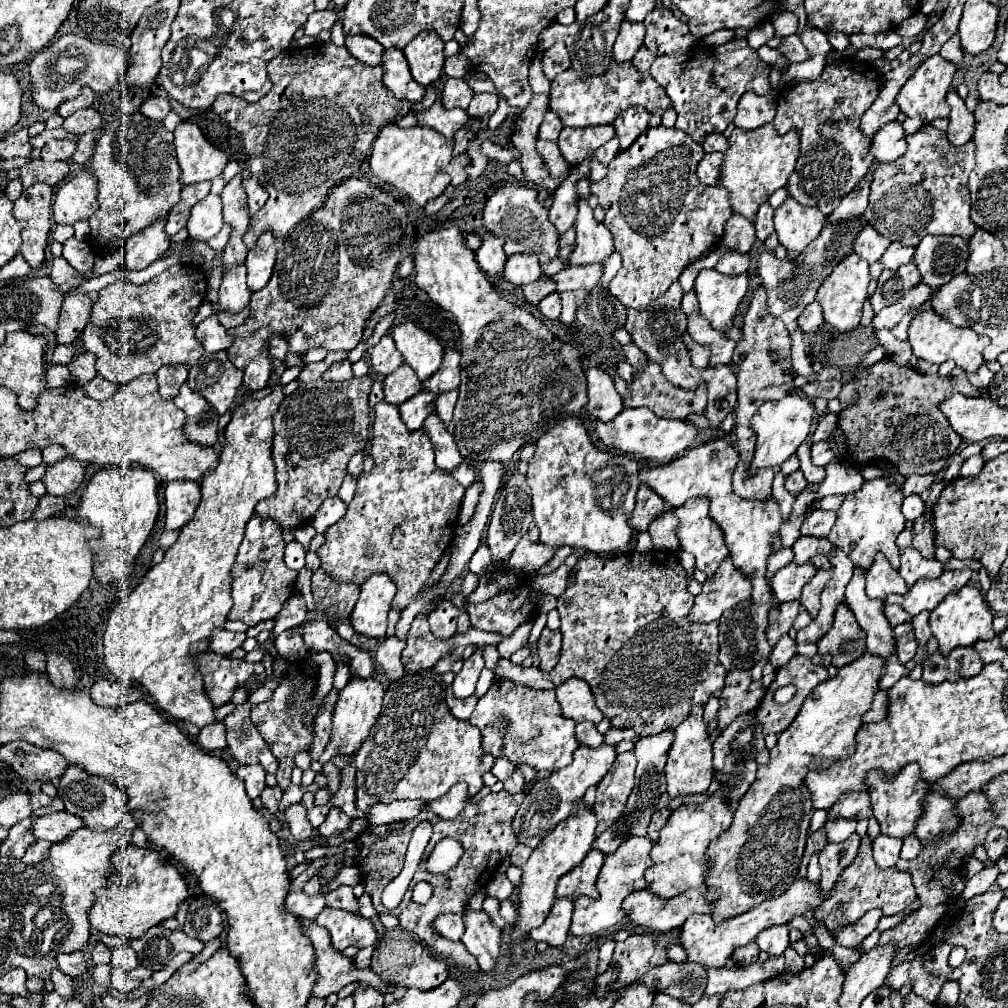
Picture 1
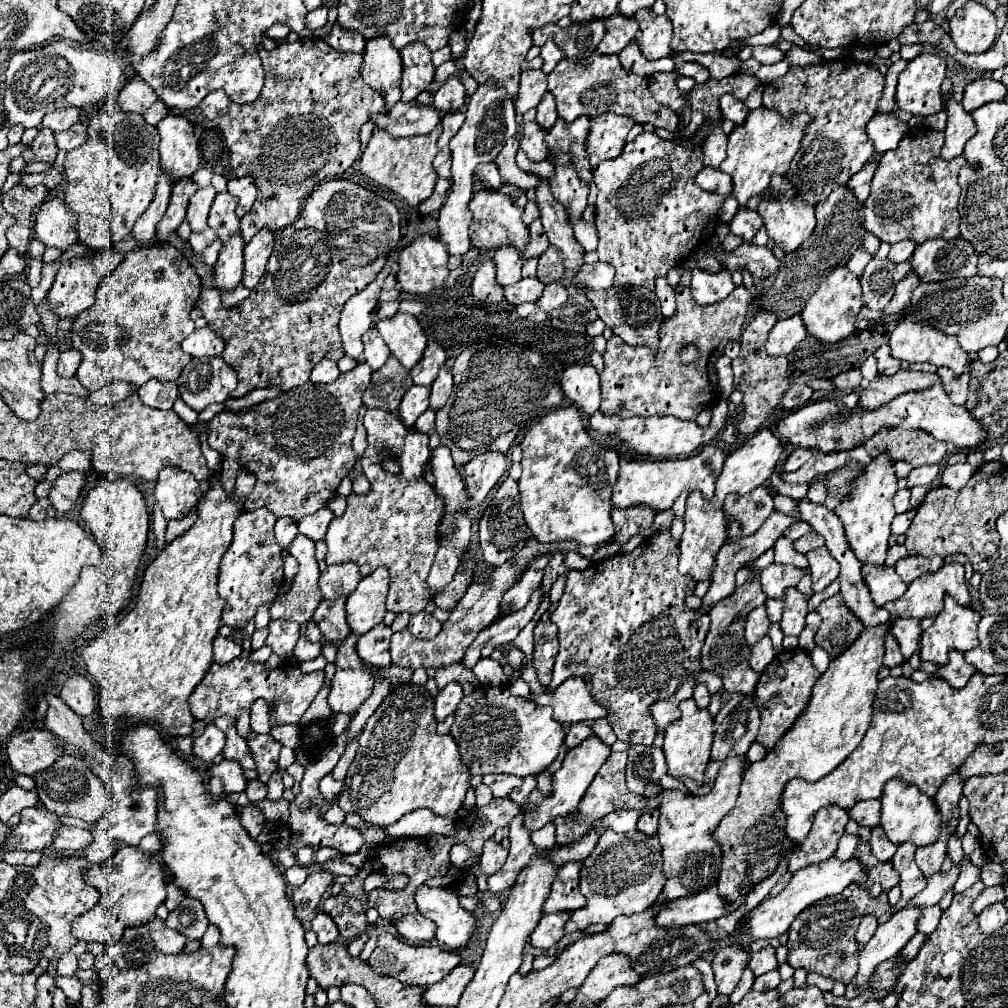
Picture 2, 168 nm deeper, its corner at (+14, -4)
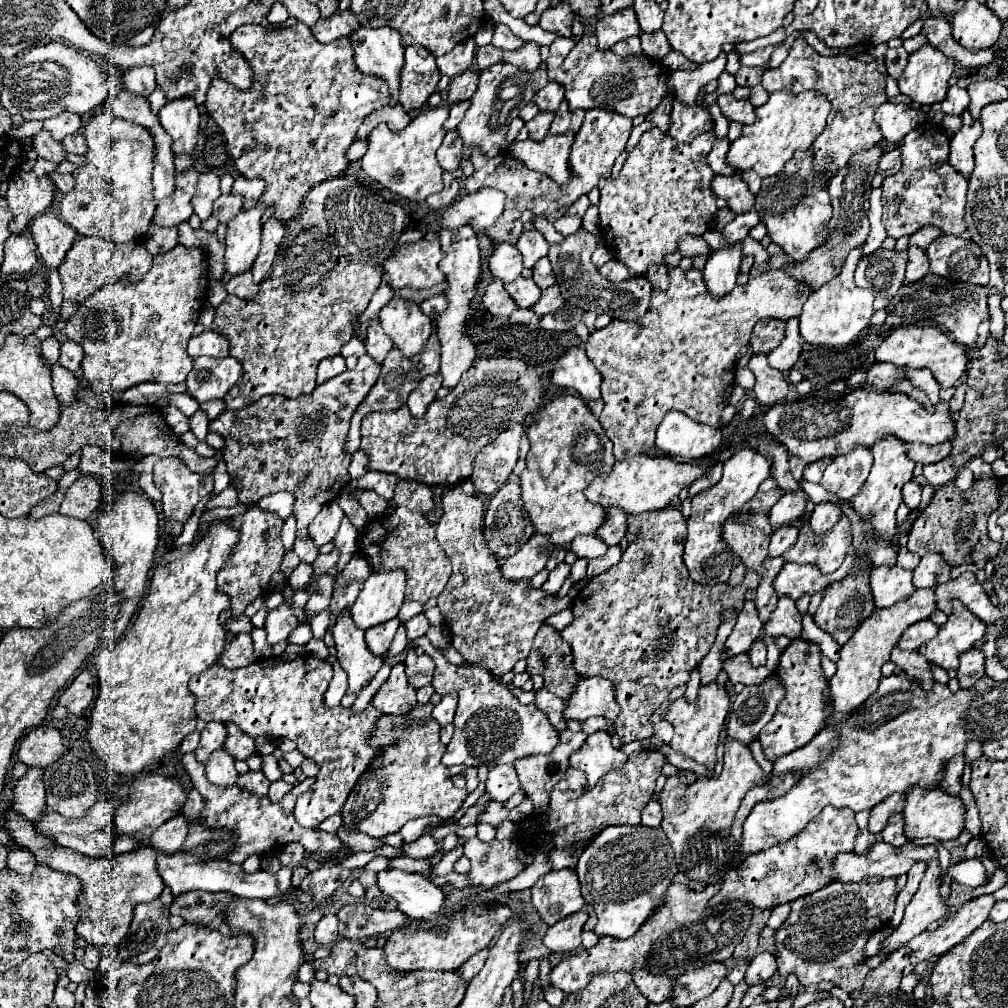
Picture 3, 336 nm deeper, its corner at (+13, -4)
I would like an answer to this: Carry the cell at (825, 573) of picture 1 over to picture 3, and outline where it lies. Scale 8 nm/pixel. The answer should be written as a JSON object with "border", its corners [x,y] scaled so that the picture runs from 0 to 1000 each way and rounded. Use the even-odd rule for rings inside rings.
{"border":[[[773,592],[771,604],[759,618],[759,628],[765,632],[779,630],[783,634],[791,634],[795,630],[795,608],[791,606],[787,594]]]}

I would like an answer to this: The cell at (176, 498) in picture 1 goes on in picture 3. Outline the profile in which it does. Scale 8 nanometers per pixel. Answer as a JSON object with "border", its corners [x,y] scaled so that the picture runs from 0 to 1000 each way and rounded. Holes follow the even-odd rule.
{"border":[[[166,453],[156,457],[152,465],[152,475],[154,475],[154,483],[162,489],[162,511],[166,517],[166,529],[176,533],[180,531],[182,521],[189,513],[197,495],[201,495],[211,487],[211,471],[195,471],[189,465],[186,465],[186,461],[180,455]]]}

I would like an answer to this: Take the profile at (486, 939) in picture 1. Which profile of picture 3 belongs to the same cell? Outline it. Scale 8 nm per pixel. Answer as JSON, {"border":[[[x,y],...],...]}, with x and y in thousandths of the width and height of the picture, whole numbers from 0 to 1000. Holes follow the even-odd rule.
{"border":[[[382,862],[374,866],[374,880],[388,888],[408,912],[426,916],[428,920],[436,918],[441,902],[441,886],[420,868]]]}

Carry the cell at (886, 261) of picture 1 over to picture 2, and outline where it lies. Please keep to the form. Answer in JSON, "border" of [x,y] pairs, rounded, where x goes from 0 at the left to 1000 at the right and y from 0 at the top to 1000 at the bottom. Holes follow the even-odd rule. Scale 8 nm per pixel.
{"border":[[[897,237],[897,239],[893,239],[893,241],[887,241],[887,243],[885,243],[885,247],[883,247],[881,257],[883,257],[883,259],[887,259],[887,261],[901,259],[901,257],[905,255],[905,251],[907,251],[909,243],[911,243],[911,241],[909,241],[909,239],[905,239],[905,237]]]}

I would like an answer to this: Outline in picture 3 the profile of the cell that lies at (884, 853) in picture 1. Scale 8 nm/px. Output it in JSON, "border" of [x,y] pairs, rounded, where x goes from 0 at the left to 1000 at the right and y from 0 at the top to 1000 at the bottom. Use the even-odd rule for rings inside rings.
{"border":[[[884,809],[884,813],[880,814],[880,820],[876,822],[876,834],[884,836],[886,840],[892,840],[896,836],[900,836],[898,828],[896,828],[896,811],[894,809]]]}

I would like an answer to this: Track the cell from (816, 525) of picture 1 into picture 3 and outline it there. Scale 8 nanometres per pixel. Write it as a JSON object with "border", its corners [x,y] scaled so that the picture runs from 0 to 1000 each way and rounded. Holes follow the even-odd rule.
{"border":[[[787,521],[771,525],[763,539],[763,553],[775,553],[783,543],[789,541],[791,533],[793,533],[793,525]]]}

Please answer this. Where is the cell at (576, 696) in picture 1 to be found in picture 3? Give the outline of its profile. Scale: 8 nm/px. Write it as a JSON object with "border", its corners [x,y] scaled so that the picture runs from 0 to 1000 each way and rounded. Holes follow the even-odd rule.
{"border":[[[582,672],[574,674],[568,682],[566,691],[561,695],[559,713],[572,713],[580,715],[584,711],[596,709],[604,715],[610,715],[614,707],[614,699],[610,697],[608,680],[602,678],[598,672]]]}

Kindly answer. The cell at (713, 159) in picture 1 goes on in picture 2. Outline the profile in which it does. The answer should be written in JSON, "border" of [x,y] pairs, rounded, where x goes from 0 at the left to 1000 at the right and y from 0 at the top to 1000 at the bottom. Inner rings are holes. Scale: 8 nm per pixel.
{"border":[[[698,166],[690,174],[688,180],[692,182],[692,186],[696,186],[696,188],[700,188],[704,191],[712,191],[712,193],[718,193],[718,195],[726,193],[726,178],[724,178],[724,174],[712,170],[712,168]]]}

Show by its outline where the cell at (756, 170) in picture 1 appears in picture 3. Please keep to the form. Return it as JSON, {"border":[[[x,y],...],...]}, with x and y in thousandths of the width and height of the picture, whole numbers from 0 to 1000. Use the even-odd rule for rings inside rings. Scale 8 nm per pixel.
{"border":[[[781,90],[765,92],[763,100],[749,108],[749,122],[737,124],[735,136],[725,142],[721,162],[731,172],[749,170],[753,176],[771,174],[789,150],[801,150],[805,146],[807,138],[816,130],[822,110],[824,102],[809,90],[797,90],[795,94],[785,94]]]}

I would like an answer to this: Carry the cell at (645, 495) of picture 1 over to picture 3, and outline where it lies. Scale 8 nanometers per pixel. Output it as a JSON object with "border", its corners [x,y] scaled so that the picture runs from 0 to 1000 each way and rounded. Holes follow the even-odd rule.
{"border":[[[606,503],[602,507],[602,515],[596,521],[596,525],[592,527],[592,533],[600,537],[600,541],[614,541],[614,537],[620,533],[622,529],[622,509],[614,507],[612,503]]]}

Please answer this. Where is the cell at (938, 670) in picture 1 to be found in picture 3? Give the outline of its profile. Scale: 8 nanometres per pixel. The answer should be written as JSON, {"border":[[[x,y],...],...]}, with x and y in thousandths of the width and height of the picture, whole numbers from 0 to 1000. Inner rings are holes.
{"border":[[[961,644],[953,650],[951,664],[949,664],[949,676],[955,684],[963,684],[967,680],[967,676],[977,670],[975,656],[977,656],[977,652],[971,644]]]}

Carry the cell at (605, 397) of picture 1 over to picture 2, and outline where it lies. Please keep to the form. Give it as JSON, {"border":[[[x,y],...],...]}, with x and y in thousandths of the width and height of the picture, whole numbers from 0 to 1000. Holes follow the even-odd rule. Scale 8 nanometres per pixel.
{"border":[[[565,362],[556,376],[560,392],[581,412],[595,404],[595,374],[587,362]]]}

